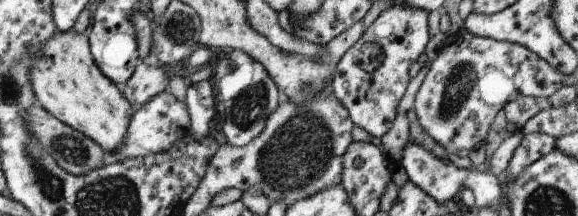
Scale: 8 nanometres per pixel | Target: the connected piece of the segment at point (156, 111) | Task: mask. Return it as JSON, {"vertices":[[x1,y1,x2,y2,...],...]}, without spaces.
{"vertices":[[168,91,161,92,152,97,145,105,133,111,129,119,125,137,119,139,119,147,113,153,104,153,103,166,121,161,125,158,144,156,159,151,167,151,171,143,177,143,181,135,188,133,190,129,189,114,183,101,177,101]]}

